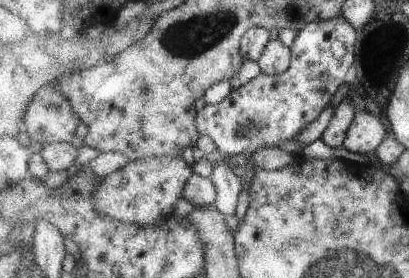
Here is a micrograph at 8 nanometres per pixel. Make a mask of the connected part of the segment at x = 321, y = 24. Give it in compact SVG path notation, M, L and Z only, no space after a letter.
M343 16L308 23L291 47L291 67L277 75L260 73L219 103L205 105L196 119L200 134L209 136L217 149L229 156L247 151L251 156L259 148L296 139L331 105L337 89L348 81L345 75L356 63L357 40L358 29Z

